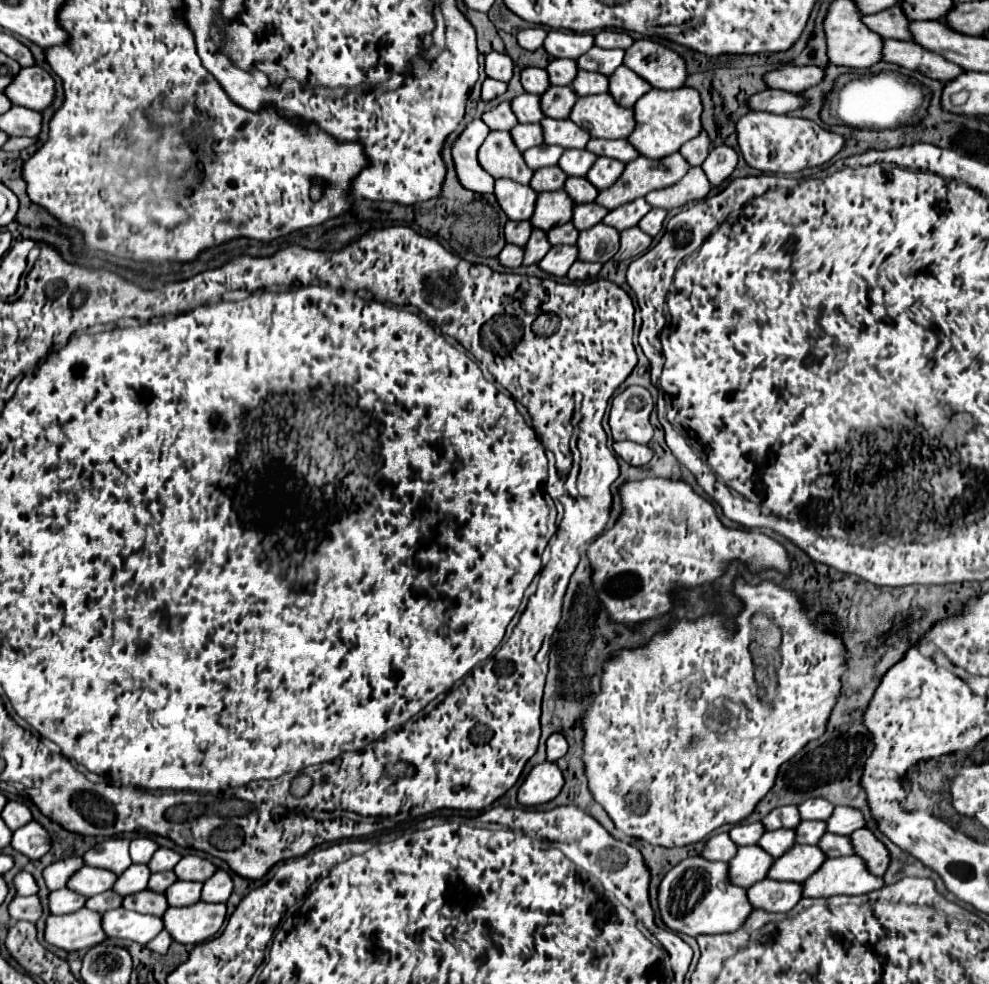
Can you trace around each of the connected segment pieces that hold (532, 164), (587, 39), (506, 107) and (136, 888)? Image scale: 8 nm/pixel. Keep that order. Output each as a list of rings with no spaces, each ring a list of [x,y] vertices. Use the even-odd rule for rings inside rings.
[[[533,146],[531,150],[523,152],[523,158],[531,170],[539,170],[545,166],[555,166],[563,154],[563,148],[559,146]]]
[[[551,30],[545,38],[543,48],[553,58],[571,58],[577,60],[581,54],[585,54],[593,46],[591,34],[577,34],[577,32],[559,32]]]
[[[501,102],[499,106],[487,110],[481,120],[489,126],[489,130],[511,130],[515,124],[517,124],[517,118],[511,110],[511,104],[509,102]]]
[[[133,864],[129,866],[115,882],[113,890],[119,894],[119,896],[127,896],[127,894],[135,894],[135,892],[141,892],[147,888],[147,882],[149,882],[149,868],[145,864]]]

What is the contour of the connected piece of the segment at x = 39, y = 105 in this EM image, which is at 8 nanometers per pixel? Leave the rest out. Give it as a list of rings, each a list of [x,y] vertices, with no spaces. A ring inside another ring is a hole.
[[[39,66],[21,68],[15,76],[15,82],[5,88],[5,94],[15,106],[41,112],[55,98],[55,80]]]

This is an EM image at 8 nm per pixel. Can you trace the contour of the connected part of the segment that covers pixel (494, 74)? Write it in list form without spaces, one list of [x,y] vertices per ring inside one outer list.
[[[491,52],[485,56],[485,74],[487,78],[509,82],[513,76],[513,60],[507,54]]]

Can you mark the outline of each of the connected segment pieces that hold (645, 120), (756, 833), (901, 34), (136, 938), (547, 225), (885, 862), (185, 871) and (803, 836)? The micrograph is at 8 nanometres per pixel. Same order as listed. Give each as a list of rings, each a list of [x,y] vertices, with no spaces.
[[[677,88],[677,90],[649,90],[639,102],[633,106],[635,114],[635,130],[627,138],[629,144],[645,158],[665,158],[675,154],[687,140],[699,136],[701,132],[701,98],[699,92],[693,88]]]
[[[755,822],[755,824],[737,824],[729,830],[729,838],[737,844],[737,846],[753,846],[759,842],[759,838],[763,836],[763,824]]]
[[[893,6],[889,10],[881,10],[871,16],[863,16],[863,24],[879,34],[883,40],[893,38],[893,40],[911,40],[911,34],[907,34],[907,18],[903,18],[903,12],[899,6]]]
[[[123,908],[105,912],[101,920],[103,920],[103,932],[109,938],[125,938],[139,944],[151,942],[163,930],[161,918],[149,914],[135,914]]]
[[[565,190],[543,192],[537,196],[535,212],[531,216],[531,226],[547,232],[559,224],[569,222],[571,214],[573,214],[573,202]]]
[[[859,828],[849,838],[851,838],[851,844],[855,848],[855,854],[865,862],[867,870],[875,876],[883,876],[887,866],[889,866],[889,852],[873,836],[873,832],[869,832],[867,828]]]
[[[187,854],[179,860],[179,864],[173,868],[177,880],[193,880],[193,882],[205,882],[207,878],[211,878],[211,874],[215,874],[215,866],[205,860],[199,858],[197,854]]]
[[[799,822],[799,826],[795,828],[795,842],[817,844],[823,834],[825,834],[825,822]]]

